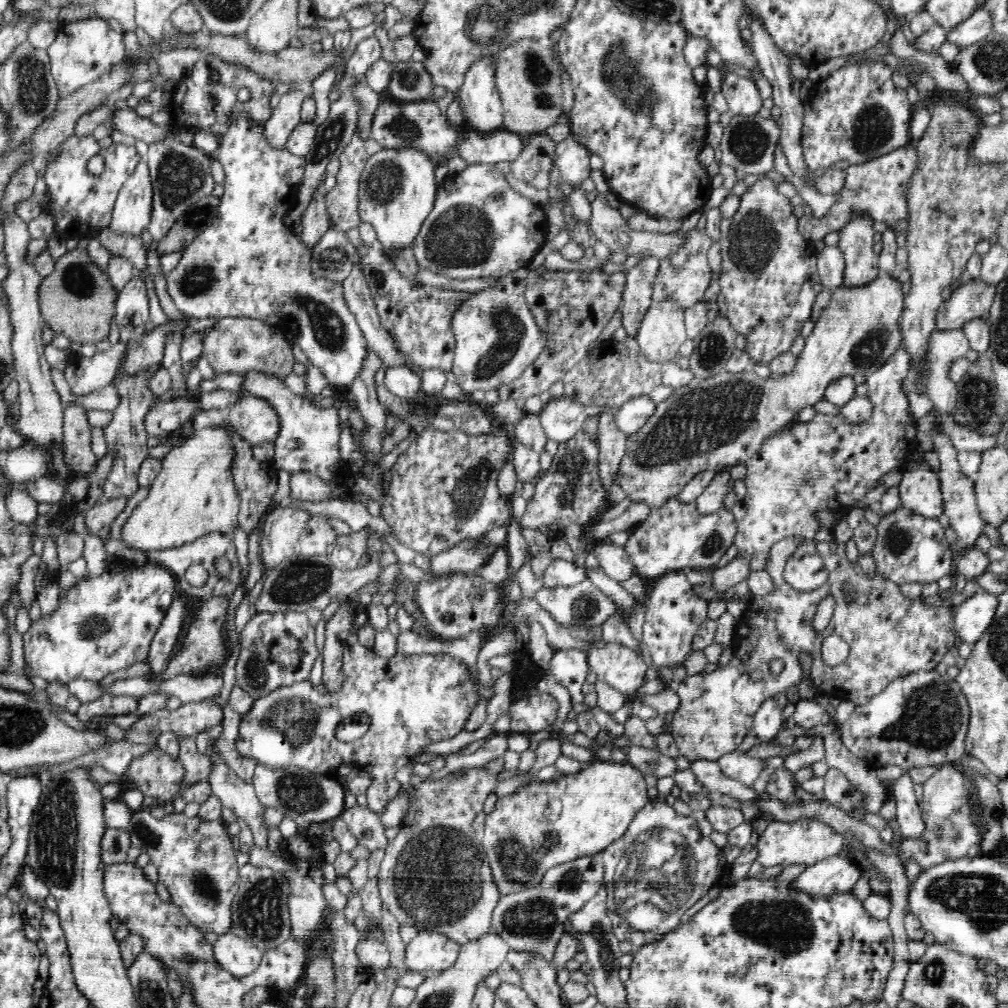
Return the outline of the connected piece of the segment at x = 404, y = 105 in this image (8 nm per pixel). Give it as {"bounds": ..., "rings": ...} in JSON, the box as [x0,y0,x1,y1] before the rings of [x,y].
{"bounds":[370,94,460,168],"rings":[[[386,94],[383,95],[381,104],[377,106],[376,113],[373,114],[372,129],[370,130],[371,138],[378,142],[382,149],[400,149],[406,148],[406,146],[420,148],[432,158],[432,162],[435,162],[435,167],[437,168],[443,163],[446,164],[451,155],[458,154],[453,153],[453,146],[457,144],[460,126],[450,124],[446,113],[442,114],[442,110],[435,102],[396,102]]]}

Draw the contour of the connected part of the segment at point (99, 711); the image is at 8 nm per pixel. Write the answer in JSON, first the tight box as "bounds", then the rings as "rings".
{"bounds":[74,694,141,722],"rings":[[[104,694],[93,702],[80,703],[78,712],[74,715],[78,720],[84,722],[94,718],[94,716],[118,716],[134,714],[141,698],[128,696],[115,696],[115,694]]]}

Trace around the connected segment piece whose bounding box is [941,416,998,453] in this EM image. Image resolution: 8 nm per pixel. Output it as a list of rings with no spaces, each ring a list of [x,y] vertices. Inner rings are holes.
[[[952,416],[942,418],[943,434],[951,440],[952,446],[958,451],[984,452],[996,445],[997,435],[982,436],[972,428],[962,426]]]

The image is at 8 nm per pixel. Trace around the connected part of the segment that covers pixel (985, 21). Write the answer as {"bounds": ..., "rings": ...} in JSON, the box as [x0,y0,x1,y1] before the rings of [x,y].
{"bounds":[946,7,992,48],"rings":[[[982,7],[976,10],[972,16],[966,18],[964,22],[954,26],[947,33],[946,40],[965,48],[972,46],[991,33],[992,27],[990,25],[991,20],[989,20],[988,11],[983,10]]]}

